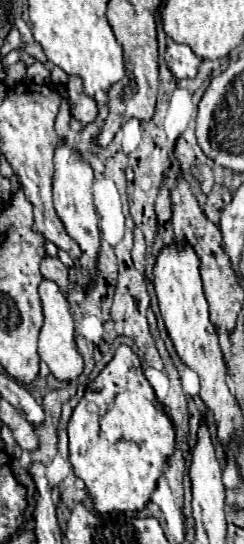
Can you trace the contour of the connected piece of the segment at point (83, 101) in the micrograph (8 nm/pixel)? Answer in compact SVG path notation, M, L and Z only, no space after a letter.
M70 77L66 89L68 89L68 95L70 95L70 113L72 113L72 117L76 121L80 121L82 125L92 123L98 117L98 107L96 107L96 101L90 99L84 93L82 79L80 77Z

